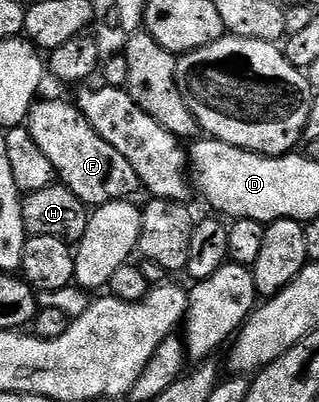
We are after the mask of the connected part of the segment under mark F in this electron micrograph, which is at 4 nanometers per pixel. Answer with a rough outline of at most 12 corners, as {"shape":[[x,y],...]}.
{"shape":[[38,98],[27,126],[56,178],[93,209],[132,200],[131,161],[72,102]]}

